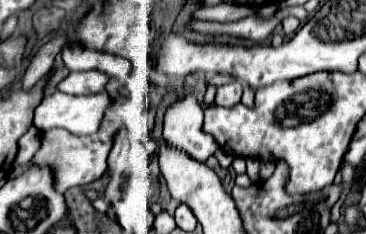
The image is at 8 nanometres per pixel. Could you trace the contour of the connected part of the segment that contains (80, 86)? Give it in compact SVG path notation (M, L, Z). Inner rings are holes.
M72 71L58 83L58 91L68 95L94 95L102 93L108 83L108 75L102 71Z

